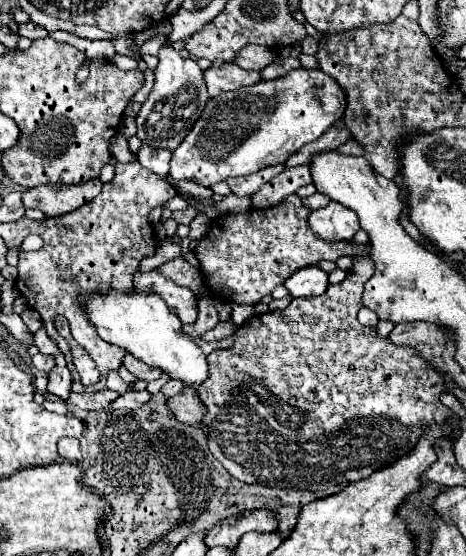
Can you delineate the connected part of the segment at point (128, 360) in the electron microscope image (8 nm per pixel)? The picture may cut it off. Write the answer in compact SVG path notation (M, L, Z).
M125 354L123 358L123 366L139 380L157 380L161 376L161 370L151 370L151 366L147 366L145 362L139 362L137 358L131 358L131 354Z

